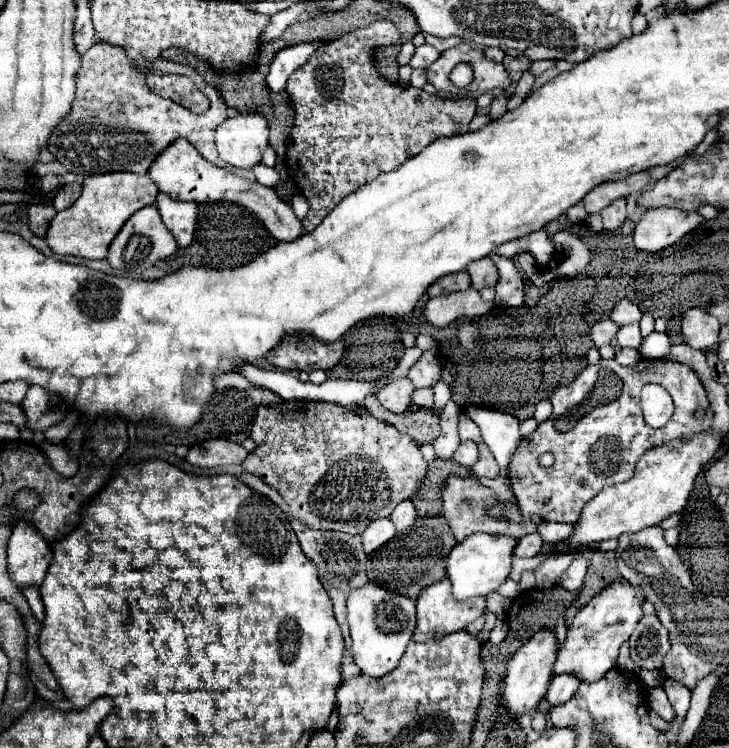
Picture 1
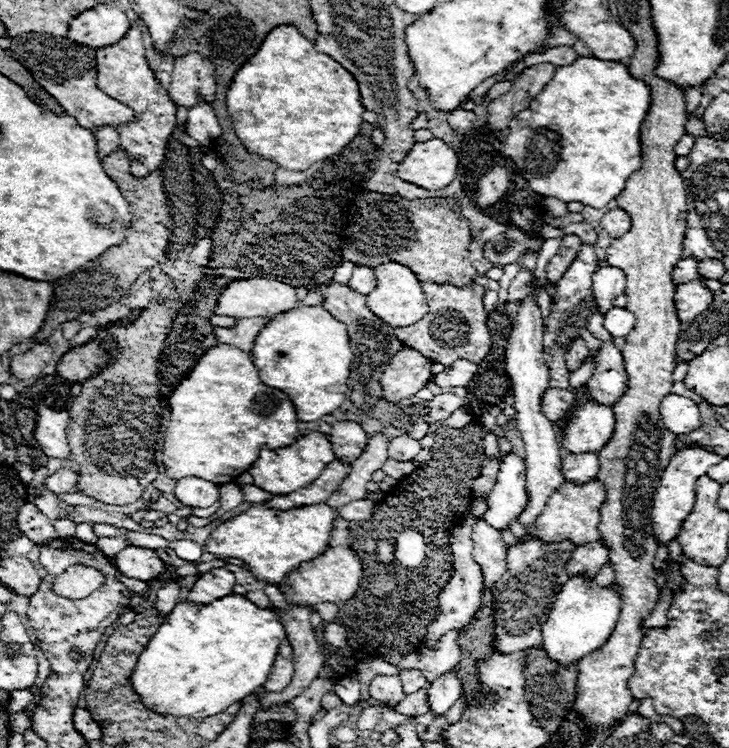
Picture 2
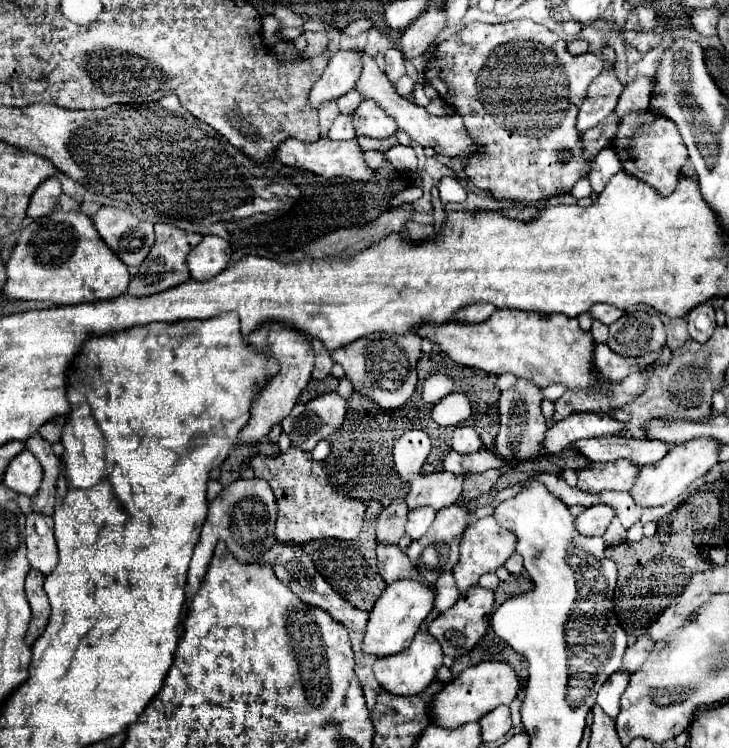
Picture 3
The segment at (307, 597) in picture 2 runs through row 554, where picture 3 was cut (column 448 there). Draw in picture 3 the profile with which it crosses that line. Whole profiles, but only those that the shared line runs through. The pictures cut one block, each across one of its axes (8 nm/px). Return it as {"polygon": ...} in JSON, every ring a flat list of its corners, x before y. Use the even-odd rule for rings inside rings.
{"polygon":[[496,310,488,320,476,326,464,326,464,322,452,318,444,326,422,326,416,334,428,338,440,352,458,364,492,374,512,372,518,378,532,380,540,388,556,382,562,382,568,388,590,388,600,382,592,370,592,334,584,332,576,318,564,314]]}

